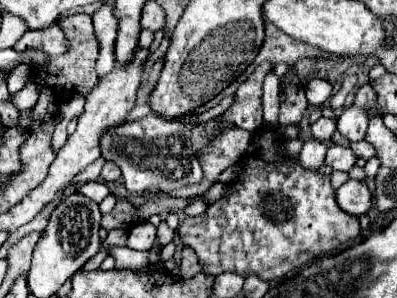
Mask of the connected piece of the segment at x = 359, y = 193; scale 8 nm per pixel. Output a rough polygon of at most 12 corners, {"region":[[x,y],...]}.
{"region":[[347,180],[337,188],[337,204],[353,216],[371,208],[365,182]]}

